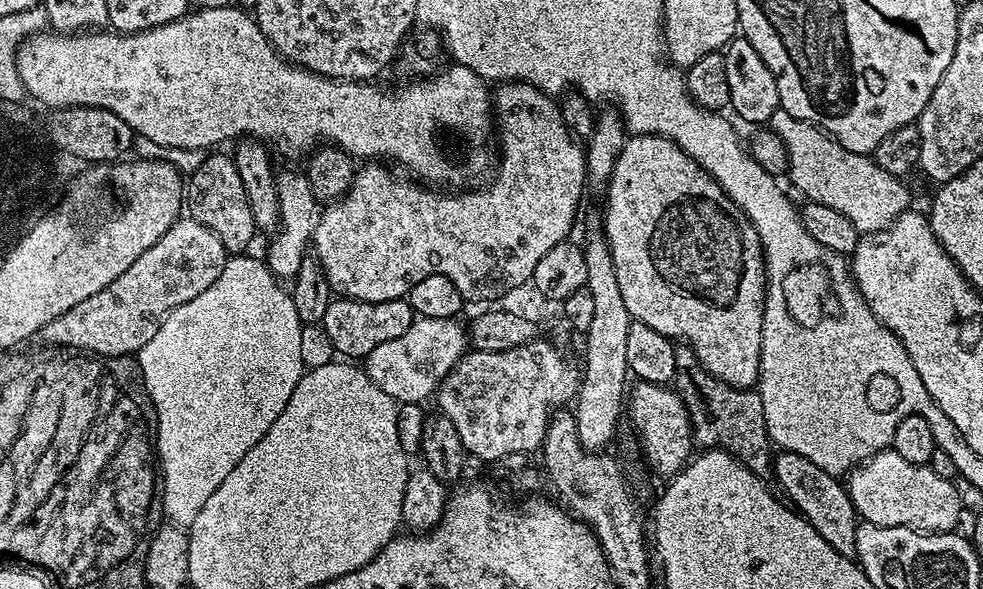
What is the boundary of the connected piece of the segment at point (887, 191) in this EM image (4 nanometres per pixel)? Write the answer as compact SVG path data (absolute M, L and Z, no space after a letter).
M782 107L772 115L770 128L788 153L786 176L805 196L804 200L838 210L854 224L860 234L882 232L903 212L909 211L911 204L908 203L912 196L904 185L905 181L887 173L871 155L863 156L846 150L827 132L807 120L795 120Z

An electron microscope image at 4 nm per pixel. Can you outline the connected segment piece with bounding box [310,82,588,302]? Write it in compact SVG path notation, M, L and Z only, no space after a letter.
M504 82L497 88L500 89L495 89L494 92L494 120L498 125L498 167L491 177L491 180L493 179L492 188L476 186L471 190L461 191L459 194L449 194L444 190L433 190L415 179L405 178L403 175L400 175L401 177L395 176L391 172L393 169L383 163L368 162L365 163L368 164L365 168L361 167L357 171L348 193L340 200L331 201L325 207L328 209L325 212L323 209L319 213L316 228L312 231L310 244L333 293L344 298L365 300L366 302L403 300L407 297L410 289L418 286L418 282L422 282L422 278L430 278L430 274L446 274L446 278L450 278L450 282L454 282L454 286L458 286L458 290L464 295L465 301L496 300L499 296L504 296L507 292L522 287L523 284L527 285L532 279L534 266L538 266L539 260L551 248L558 246L563 240L567 240L573 235L571 232L572 227L576 224L576 211L580 208L580 199L584 196L584 188L586 189L588 167L584 165L585 149L581 145L580 148L576 145L579 144L577 137L573 136L570 129L567 128L566 122L560 113L559 103L549 93L544 92L541 88L535 88L532 84L521 84L519 82Z

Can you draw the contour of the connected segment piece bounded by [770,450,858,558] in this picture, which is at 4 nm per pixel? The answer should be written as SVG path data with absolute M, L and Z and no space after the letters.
M783 450L775 453L770 464L770 472L771 475L776 475L781 488L779 491L785 492L783 495L789 505L799 512L810 526L814 526L814 530L818 530L818 534L822 534L822 538L826 538L826 542L830 542L830 546L838 550L838 554L849 558L855 557L858 517L856 507L848 497L847 487L837 477L826 474L822 466L814 466L810 458L802 458L800 454Z

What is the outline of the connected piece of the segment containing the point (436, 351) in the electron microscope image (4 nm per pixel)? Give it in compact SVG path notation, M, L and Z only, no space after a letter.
M425 316L413 319L406 334L390 342L382 342L382 346L370 350L362 367L374 386L386 390L386 394L390 394L397 405L423 405L424 400L431 401L435 397L441 382L448 377L450 370L454 370L465 352L469 351L468 333L465 325L460 323L459 319L443 320Z

